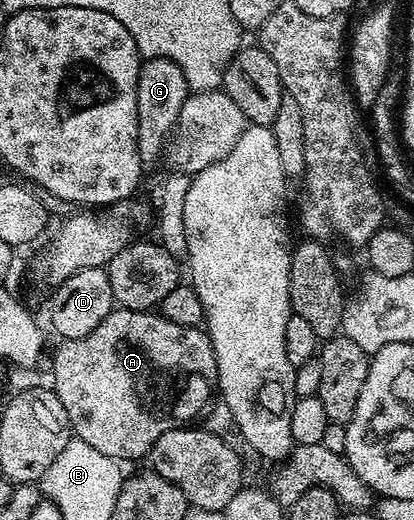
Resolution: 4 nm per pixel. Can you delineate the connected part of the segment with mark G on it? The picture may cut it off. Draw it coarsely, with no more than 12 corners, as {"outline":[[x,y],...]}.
{"outline":[[172,58],[137,76],[137,148],[164,157],[189,87]]}

